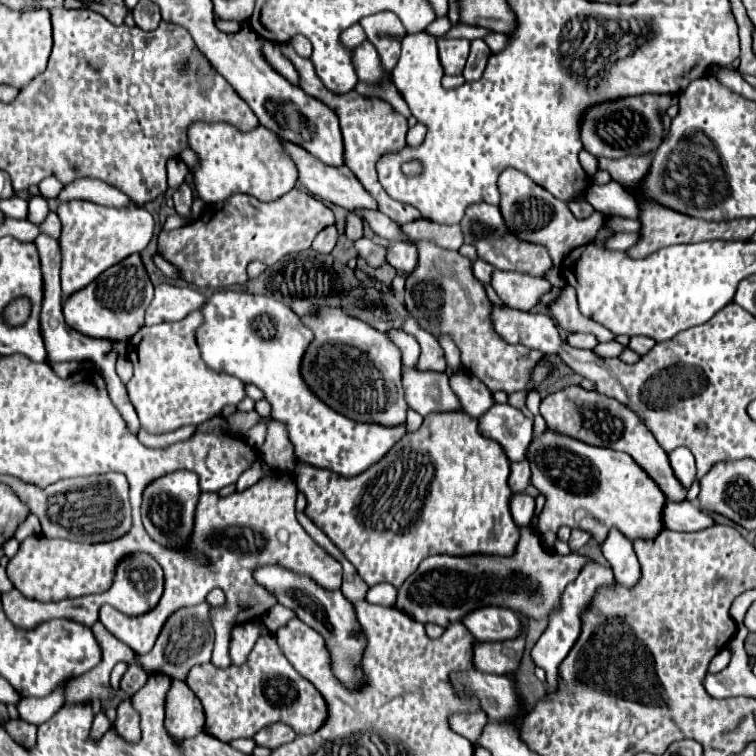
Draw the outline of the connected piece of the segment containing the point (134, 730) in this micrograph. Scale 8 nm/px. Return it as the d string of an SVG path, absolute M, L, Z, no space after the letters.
M130 700L120 702L118 706L118 718L116 718L116 732L130 744L140 740L140 716L130 706Z

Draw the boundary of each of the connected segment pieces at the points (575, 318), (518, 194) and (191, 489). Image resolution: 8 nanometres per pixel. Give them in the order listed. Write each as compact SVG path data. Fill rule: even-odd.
M564 284L560 288L558 298L548 304L548 312L566 332L588 332L594 334L600 342L610 342L616 338L608 328L602 328L602 324L586 320L586 316L580 314L576 304L576 294L570 284Z
M506 168L500 178L498 178L498 190L500 190L500 212L502 218L508 226L508 230L522 242L532 242L532 244L542 244L544 248L548 248L552 260L556 266L560 266L560 262L566 258L566 254L582 244L588 244L602 222L602 214L604 212L594 212L590 218L578 220L570 208L566 206L566 202L554 198L548 190L544 190L542 186L538 186L536 182L532 182L526 174L522 174L516 168Z
M178 470L154 480L144 490L142 500L142 522L148 536L170 550L186 550L194 532L194 514L200 498L198 476L188 470Z

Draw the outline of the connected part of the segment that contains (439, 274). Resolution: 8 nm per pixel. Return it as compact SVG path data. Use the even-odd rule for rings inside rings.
M426 240L416 242L416 246L418 246L418 256L420 256L418 268L406 278L406 308L408 308L410 316L416 318L416 322L420 324L422 330L434 334L436 338L438 338L438 334L450 334L454 344L460 350L462 366L470 374L480 378L492 392L502 390L506 394L514 394L514 392L524 390L526 382L530 380L530 370L542 358L542 352L530 350L520 344L508 344L502 336L496 334L496 330L492 328L492 322L490 322L490 300L486 296L482 282L474 278L472 262L468 258L464 258L460 252L438 248L436 244L426 242Z

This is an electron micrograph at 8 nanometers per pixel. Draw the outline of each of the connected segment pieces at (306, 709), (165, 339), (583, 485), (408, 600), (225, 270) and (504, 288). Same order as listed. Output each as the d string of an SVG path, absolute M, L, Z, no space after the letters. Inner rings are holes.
M270 632L258 638L256 646L252 648L248 660L242 666L230 666L226 670L220 670L212 664L200 664L190 670L186 684L190 686L190 690L198 696L198 700L204 706L206 732L224 742L228 742L232 738L252 738L260 728L276 724L276 722L292 726L292 730L296 734L314 734L328 720L328 704L324 702L324 696L312 686L312 682L302 678L290 666L290 662L278 650L278 644Z
M190 312L186 320L162 322L140 328L128 342L128 360L134 366L134 376L126 384L132 406L138 412L142 428L152 434L174 432L186 424L202 424L222 414L224 406L236 406L246 398L244 382L222 372L210 370L198 360L194 330L202 324L200 312Z
M548 430L542 438L532 440L526 458L532 468L532 484L546 496L536 524L540 534L568 526L590 532L602 546L610 528L618 528L632 542L638 538L654 540L664 530L662 508L666 496L626 452L590 446Z
M524 526L520 528L516 550L510 556L436 554L426 558L398 590L396 608L422 624L434 622L440 626L450 626L476 608L486 606L500 606L514 610L528 620L542 620L558 610L562 592L578 578L578 572L586 562L592 560L580 554L560 556L554 550L548 550L540 542L540 536L534 534L530 526Z
M292 188L290 192L286 192L284 196L272 202L260 202L260 200L254 200L254 196L234 194L228 200L204 206L198 220L178 230L172 230L174 234L162 230L158 236L158 252L162 254L162 258L172 260L172 264L182 272L182 278L186 282L200 286L200 288L226 288L232 284L244 284L248 280L246 276L248 262L260 260L266 266L272 266L286 254L310 248L316 234L330 224L334 224L332 210L322 200L318 200L316 196L300 188Z
M492 270L492 288L498 298L512 308L532 310L538 304L538 298L550 290L546 278L534 278L528 274L516 274L506 270Z

